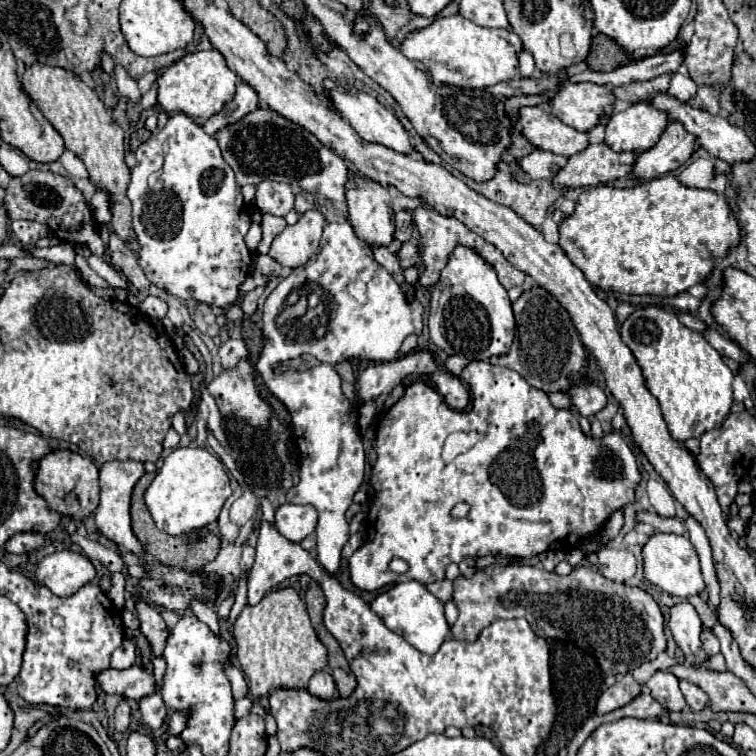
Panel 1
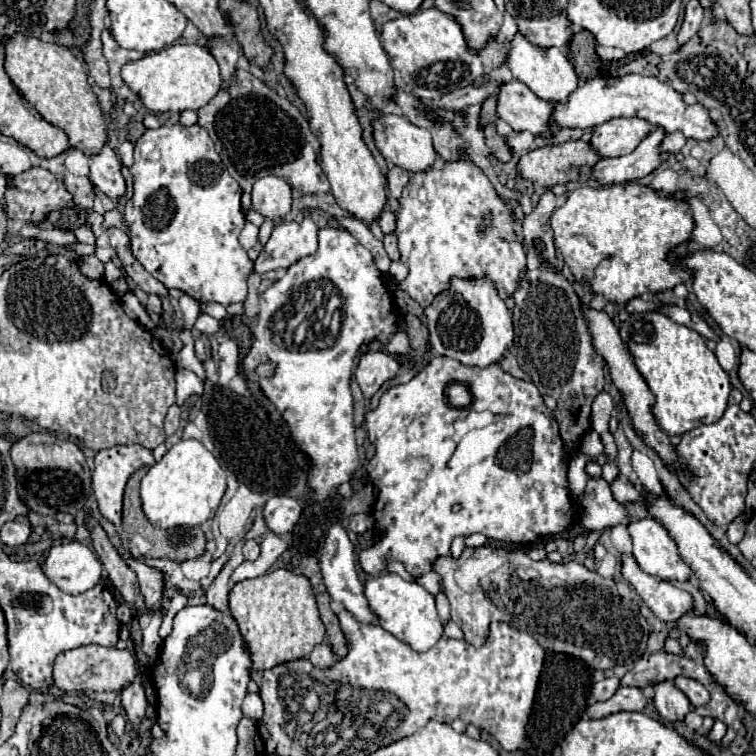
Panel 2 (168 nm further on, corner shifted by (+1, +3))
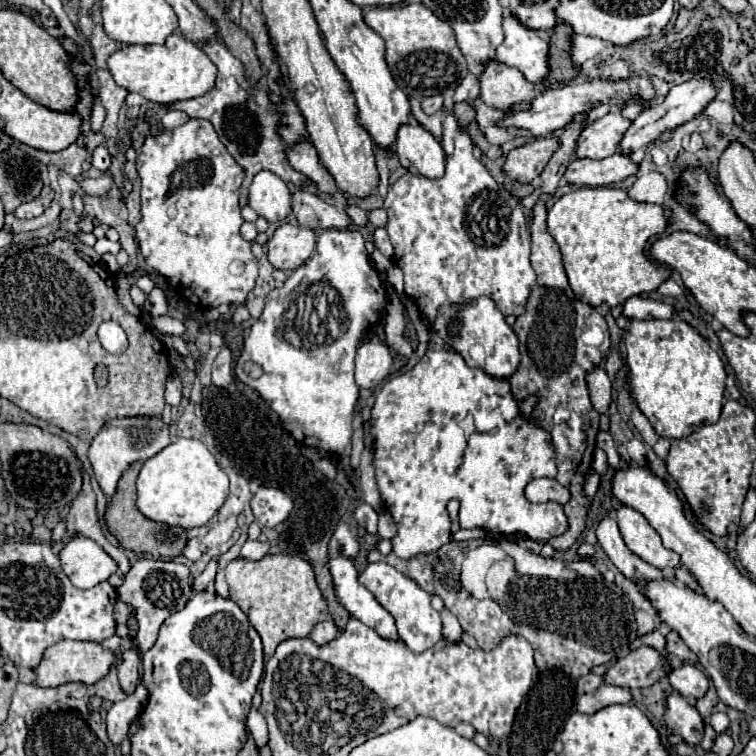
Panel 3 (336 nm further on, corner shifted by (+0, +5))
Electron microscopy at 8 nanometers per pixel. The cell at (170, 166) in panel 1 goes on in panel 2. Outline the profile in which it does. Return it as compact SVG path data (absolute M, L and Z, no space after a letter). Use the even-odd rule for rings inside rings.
M165 124L157 130L147 130L135 144L131 174L135 194L125 206L125 222L129 226L133 256L143 268L167 288L177 288L197 302L219 302L223 306L243 302L247 298L247 278L253 272L253 260L239 244L239 232L245 226L241 188L227 168L223 168L207 130L199 124L189 128Z

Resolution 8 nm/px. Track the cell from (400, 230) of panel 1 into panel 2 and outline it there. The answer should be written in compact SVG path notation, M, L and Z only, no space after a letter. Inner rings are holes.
M385 210L381 216L379 216L379 226L383 230L383 234L391 234L395 232L395 214L391 210Z

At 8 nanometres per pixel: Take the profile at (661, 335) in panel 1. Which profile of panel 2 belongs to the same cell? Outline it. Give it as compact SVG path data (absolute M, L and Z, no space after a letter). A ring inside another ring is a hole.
M647 312L643 316L631 314L621 324L619 332L633 356L633 364L655 396L651 412L665 434L677 436L699 424L713 424L723 416L731 392L729 376L695 330L677 324L659 312Z

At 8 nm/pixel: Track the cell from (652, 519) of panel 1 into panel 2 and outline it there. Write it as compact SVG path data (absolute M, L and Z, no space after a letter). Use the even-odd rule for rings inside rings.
M617 476L613 482L611 482L611 490L613 490L613 496L625 504L627 500L629 502L643 502L643 496L633 488L631 482L623 482L621 476Z

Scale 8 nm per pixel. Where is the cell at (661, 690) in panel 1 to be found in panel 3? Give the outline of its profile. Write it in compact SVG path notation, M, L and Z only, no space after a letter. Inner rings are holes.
M674 690L666 694L666 710L664 710L664 720L666 726L674 732L680 734L686 744L700 744L702 732L704 732L704 722L694 706L690 702L676 694Z

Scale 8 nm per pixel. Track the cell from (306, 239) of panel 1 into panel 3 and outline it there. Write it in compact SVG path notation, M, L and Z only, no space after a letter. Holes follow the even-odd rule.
M282 224L268 240L268 262L284 272L304 264L316 250L316 232L296 224Z

